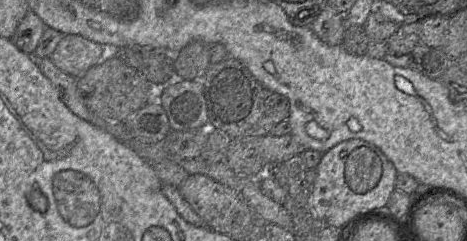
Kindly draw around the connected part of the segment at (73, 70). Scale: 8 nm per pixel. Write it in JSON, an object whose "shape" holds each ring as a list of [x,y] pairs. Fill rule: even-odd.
{"shape":[[[64,34],[50,59],[61,71],[78,79],[100,62],[103,45],[80,35]]]}

